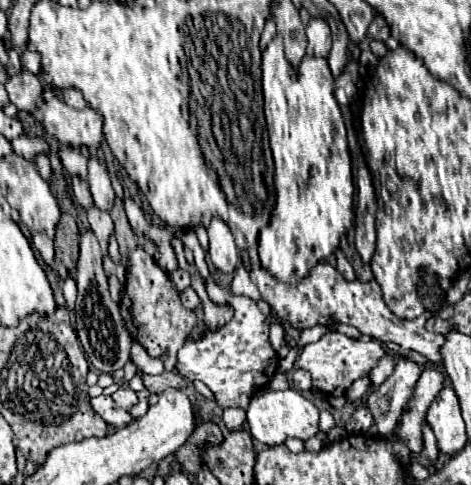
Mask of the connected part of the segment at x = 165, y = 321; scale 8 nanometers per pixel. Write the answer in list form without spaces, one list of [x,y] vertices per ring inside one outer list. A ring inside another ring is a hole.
[[[135,248],[129,258],[127,286],[125,286],[125,294],[121,300],[121,316],[125,320],[125,326],[131,334],[131,338],[137,340],[139,344],[143,344],[143,348],[147,350],[149,356],[155,356],[155,358],[159,358],[163,354],[167,356],[165,372],[161,376],[143,374],[145,388],[149,392],[157,392],[157,394],[171,386],[185,388],[185,380],[177,372],[173,372],[173,366],[175,366],[173,356],[177,356],[177,348],[179,348],[175,340],[185,340],[185,336],[191,334],[191,330],[195,326],[195,312],[187,310],[181,304],[179,292],[171,284],[169,274],[165,270],[161,270],[143,248]]]

